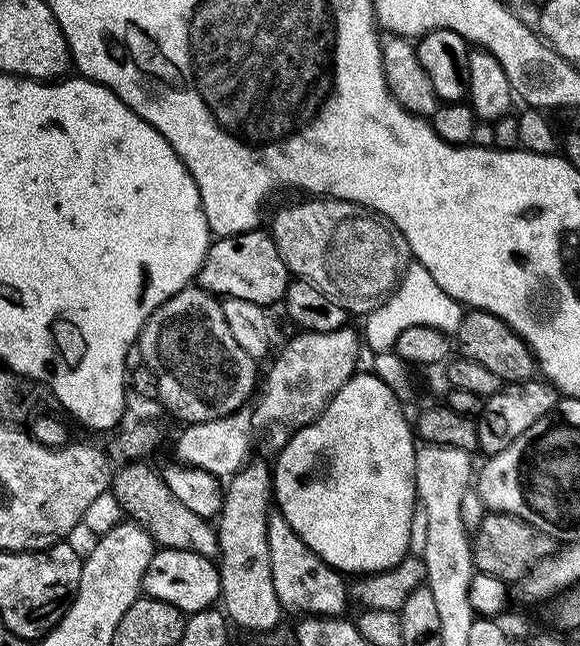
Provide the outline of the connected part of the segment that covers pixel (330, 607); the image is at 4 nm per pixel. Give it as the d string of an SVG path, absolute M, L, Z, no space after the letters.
M272 510L268 514L266 540L269 543L270 571L274 582L274 593L277 594L278 602L285 613L300 612L299 614L304 616L339 617L343 617L347 613L344 611L347 610L348 604L350 605L350 588L345 577L335 568L330 567L318 554L314 554L314 550L310 550L310 546L306 546L306 542L302 542L302 538L298 538L298 534L290 526L290 522L286 522L286 518L279 510Z

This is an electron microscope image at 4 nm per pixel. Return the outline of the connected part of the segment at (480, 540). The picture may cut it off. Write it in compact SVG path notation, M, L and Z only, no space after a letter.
M489 512L484 516L475 528L471 542L473 569L505 582L523 581L535 564L542 563L558 548L558 541L554 537L542 534L542 530L530 526L530 522L505 512Z

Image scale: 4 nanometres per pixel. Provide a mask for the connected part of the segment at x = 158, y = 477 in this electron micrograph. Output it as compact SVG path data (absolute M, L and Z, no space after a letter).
M124 462L115 469L110 491L125 517L141 524L160 548L186 550L209 558L219 557L217 529L209 521L194 514L194 510L189 510L181 500L174 498L163 475L144 463L148 462Z

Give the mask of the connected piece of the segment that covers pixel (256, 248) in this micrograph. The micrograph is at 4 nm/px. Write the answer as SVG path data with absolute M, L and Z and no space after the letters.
M267 231L239 232L236 236L222 236L207 245L204 264L198 277L199 287L217 298L246 298L246 302L265 306L279 305L284 299L290 273L278 246L274 246Z

